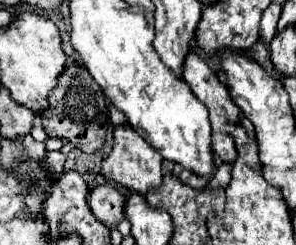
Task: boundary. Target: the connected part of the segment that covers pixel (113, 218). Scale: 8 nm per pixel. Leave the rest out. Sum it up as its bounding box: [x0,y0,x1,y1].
[91,184,125,228]

